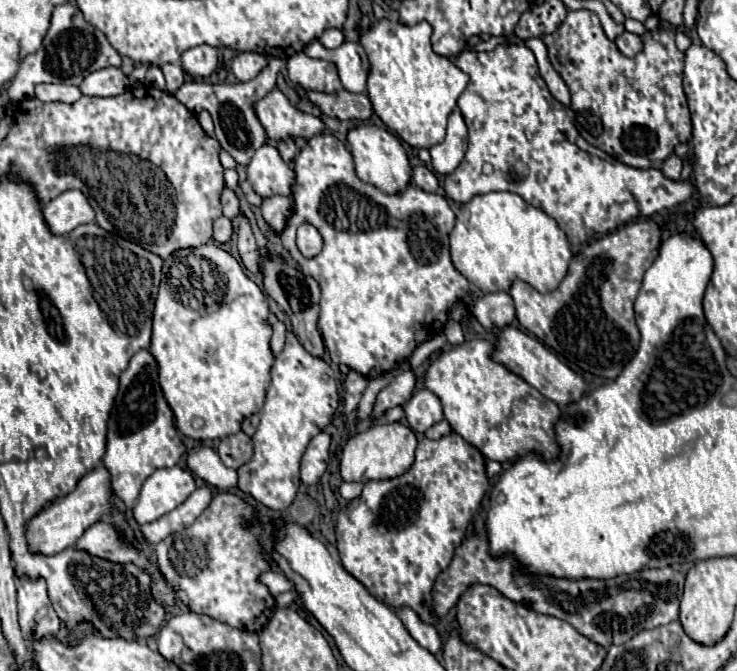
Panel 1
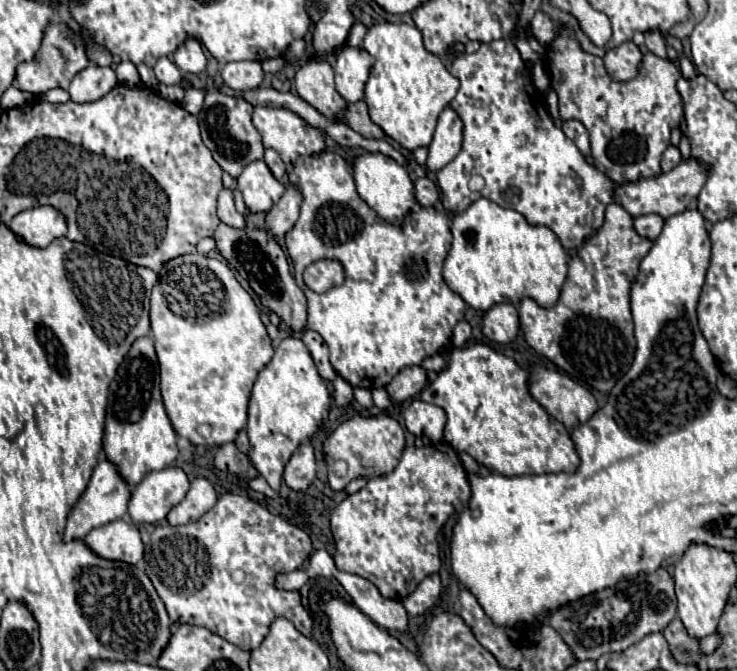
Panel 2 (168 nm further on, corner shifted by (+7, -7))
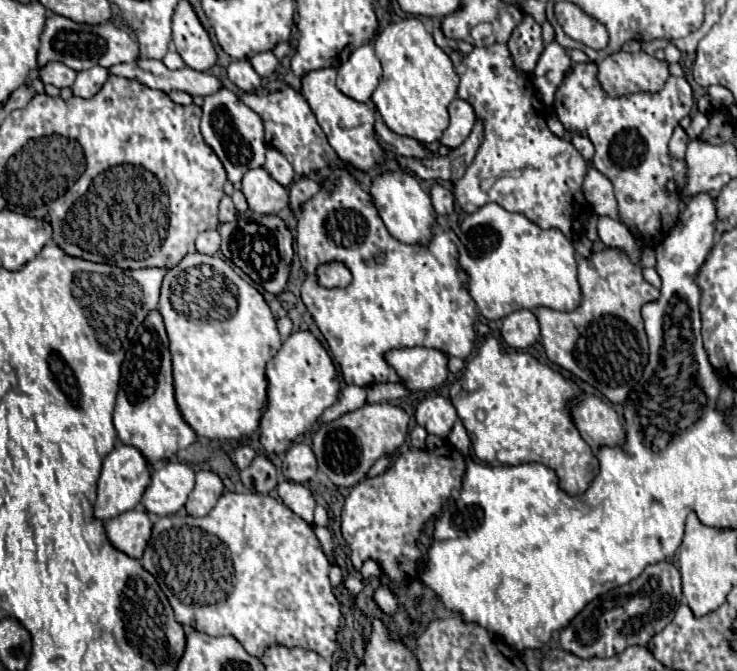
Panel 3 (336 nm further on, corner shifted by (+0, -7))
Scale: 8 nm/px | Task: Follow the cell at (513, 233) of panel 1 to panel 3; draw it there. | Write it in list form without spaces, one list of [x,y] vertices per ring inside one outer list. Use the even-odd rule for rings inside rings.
[[[486,203],[468,215],[460,229],[464,233],[460,267],[468,273],[468,291],[486,319],[496,321],[512,311],[538,307],[574,311],[580,305],[574,247],[562,231],[540,229],[526,215],[510,213],[498,203]]]

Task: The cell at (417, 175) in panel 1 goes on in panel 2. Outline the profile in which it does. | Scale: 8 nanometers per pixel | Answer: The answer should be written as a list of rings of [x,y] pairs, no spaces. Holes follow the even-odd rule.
[[[427,177],[417,179],[415,181],[415,199],[423,207],[435,205],[439,201],[439,189],[437,189],[437,185],[431,179],[427,179]]]

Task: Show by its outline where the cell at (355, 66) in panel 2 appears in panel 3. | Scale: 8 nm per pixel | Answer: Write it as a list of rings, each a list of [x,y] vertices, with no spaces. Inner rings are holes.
[[[362,45],[348,57],[346,63],[338,67],[336,85],[344,95],[366,103],[370,101],[374,89],[378,87],[380,75],[382,67],[374,53],[374,47]]]

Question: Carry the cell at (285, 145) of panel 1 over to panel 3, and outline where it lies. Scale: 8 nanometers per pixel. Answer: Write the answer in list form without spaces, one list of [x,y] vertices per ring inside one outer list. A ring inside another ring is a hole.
[[[270,147],[266,151],[264,171],[268,171],[268,175],[272,175],[272,179],[276,179],[282,187],[290,187],[294,183],[294,169],[292,169],[292,165],[274,147]]]

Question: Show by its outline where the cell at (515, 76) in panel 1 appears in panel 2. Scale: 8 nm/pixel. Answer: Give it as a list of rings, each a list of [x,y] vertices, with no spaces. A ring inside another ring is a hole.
[[[511,39],[481,43],[481,49],[477,53],[457,55],[451,65],[451,75],[461,81],[451,107],[463,121],[463,147],[459,155],[437,173],[443,207],[451,213],[461,213],[479,197],[487,197],[501,207],[519,211],[533,225],[549,227],[559,237],[565,249],[577,249],[601,227],[601,223],[605,221],[605,207],[609,203],[621,203],[633,217],[657,213],[667,219],[685,211],[689,203],[697,199],[705,183],[707,169],[695,159],[683,161],[673,171],[657,175],[653,179],[639,179],[637,183],[613,183],[605,173],[597,171],[595,165],[589,165],[579,147],[553,123],[551,115],[547,113],[543,95],[537,91],[537,87],[533,87],[531,69],[521,59],[521,53],[517,51],[517,47],[513,47]],[[471,175],[481,175],[485,179],[485,187],[479,193],[473,193],[467,187]]]

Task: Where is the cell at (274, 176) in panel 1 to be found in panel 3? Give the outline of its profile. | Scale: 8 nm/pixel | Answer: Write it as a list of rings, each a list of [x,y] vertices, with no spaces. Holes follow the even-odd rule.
[[[250,169],[242,179],[242,193],[254,213],[270,215],[288,205],[288,191],[276,183],[264,169]]]

